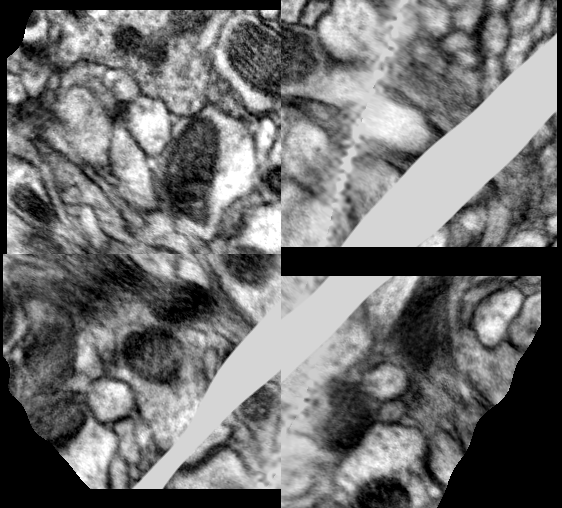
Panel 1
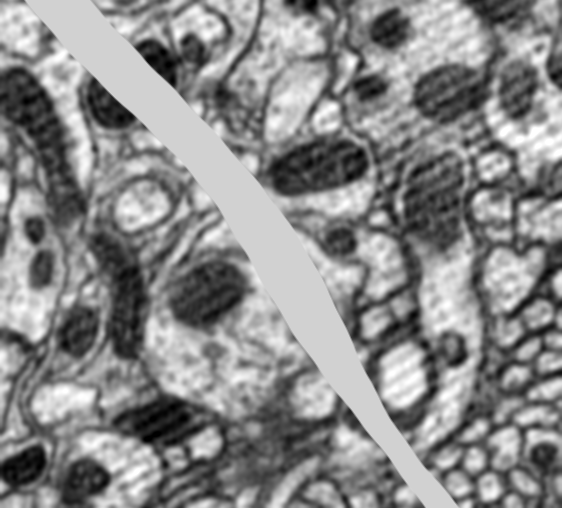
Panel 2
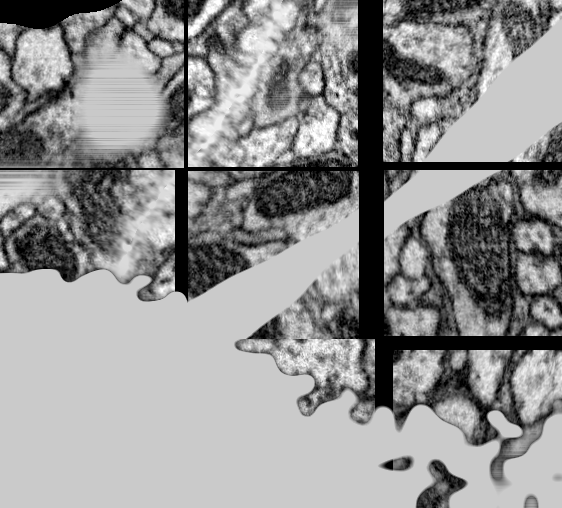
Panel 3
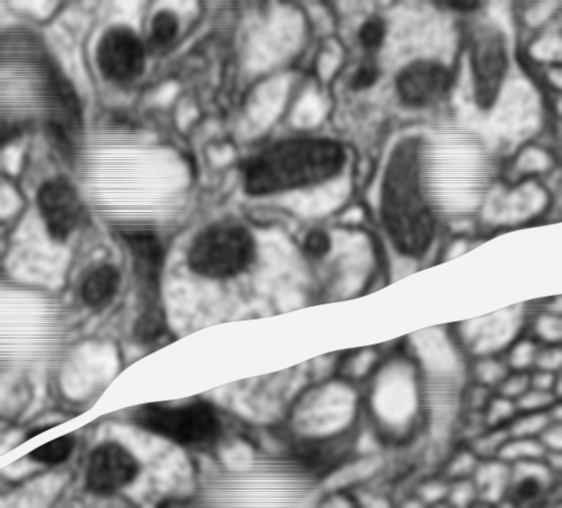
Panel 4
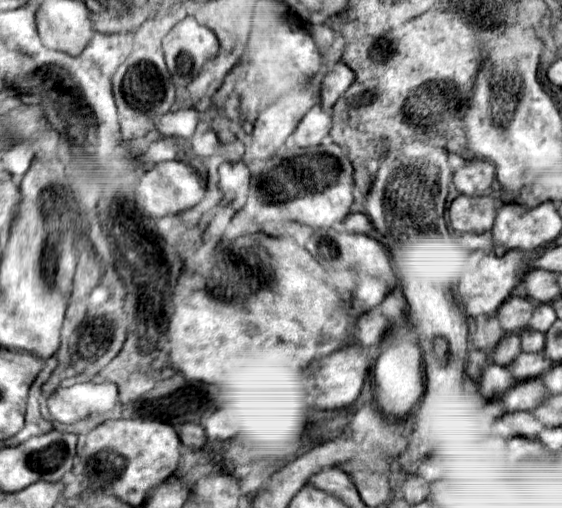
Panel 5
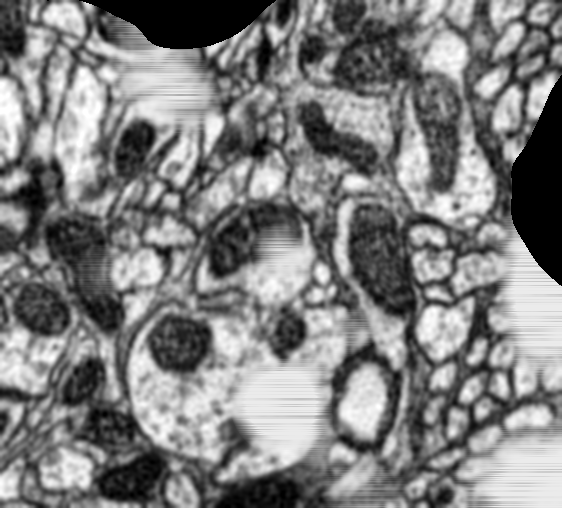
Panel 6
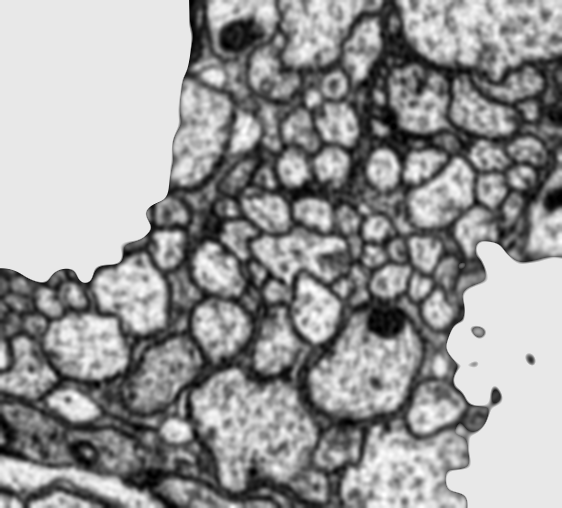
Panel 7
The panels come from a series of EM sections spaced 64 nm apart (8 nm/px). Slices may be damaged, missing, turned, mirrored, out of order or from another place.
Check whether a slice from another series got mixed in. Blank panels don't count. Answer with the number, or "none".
7

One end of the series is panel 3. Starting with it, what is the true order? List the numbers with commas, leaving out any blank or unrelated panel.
3, 6, 1, 4, 5, 2

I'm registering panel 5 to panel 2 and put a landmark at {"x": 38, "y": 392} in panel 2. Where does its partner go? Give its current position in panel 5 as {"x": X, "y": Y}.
{"x": 56, "y": 395}

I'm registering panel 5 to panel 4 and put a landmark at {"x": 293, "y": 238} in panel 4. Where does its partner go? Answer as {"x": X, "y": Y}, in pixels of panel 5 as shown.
{"x": 305, "y": 248}

